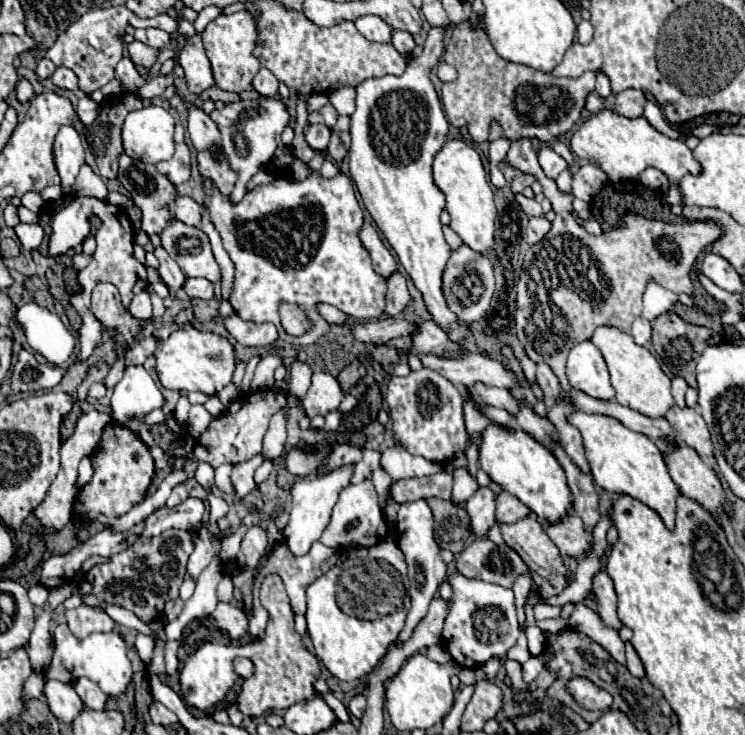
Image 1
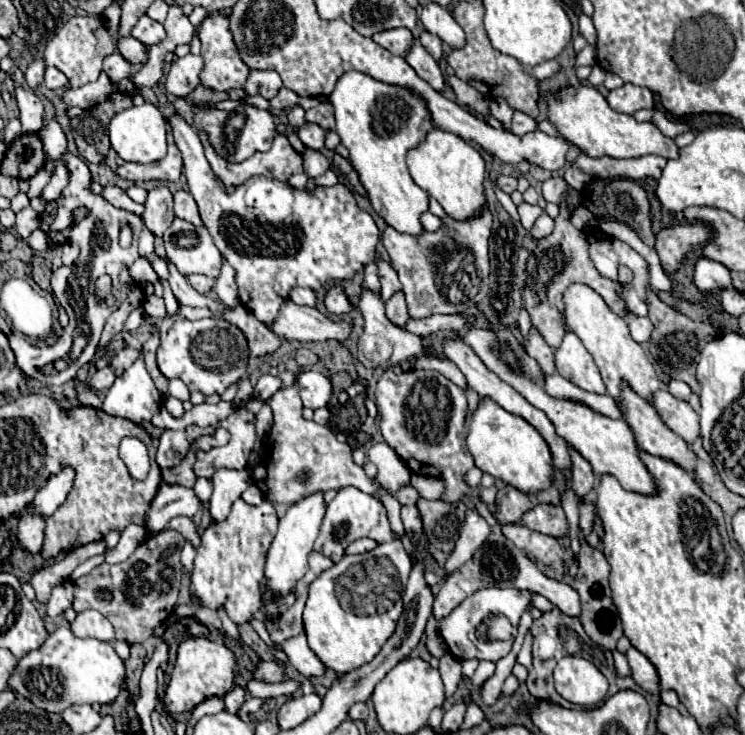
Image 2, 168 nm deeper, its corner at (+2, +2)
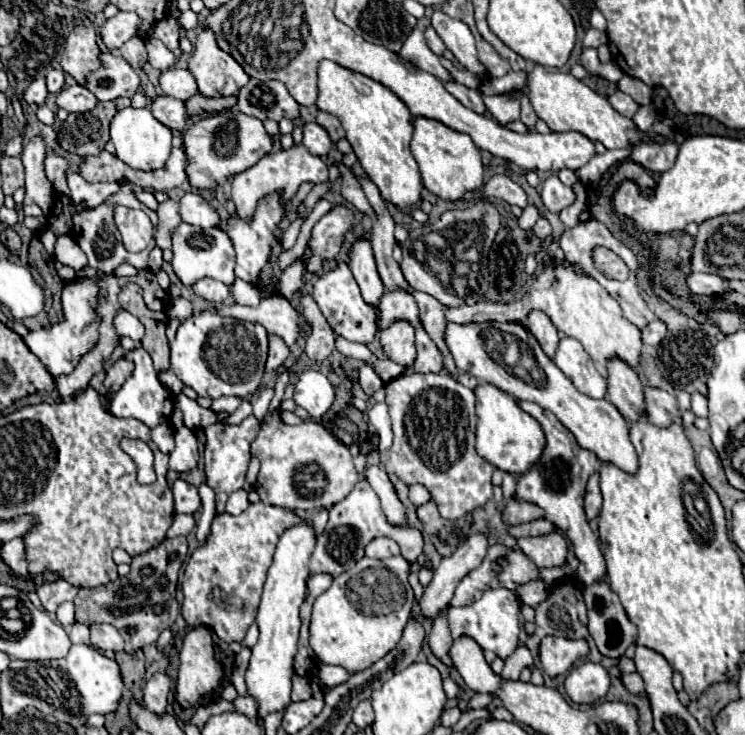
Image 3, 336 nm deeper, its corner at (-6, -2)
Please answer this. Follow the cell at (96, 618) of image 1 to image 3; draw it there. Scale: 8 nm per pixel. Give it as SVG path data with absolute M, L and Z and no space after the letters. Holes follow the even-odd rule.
M91 625L91 643L101 647L103 651L117 653L123 651L123 637L111 625Z

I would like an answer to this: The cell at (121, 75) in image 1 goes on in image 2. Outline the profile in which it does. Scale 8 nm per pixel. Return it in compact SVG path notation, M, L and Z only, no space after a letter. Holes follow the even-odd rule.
M113 53L103 61L103 71L111 77L111 81L121 83L121 91L131 93L133 91L133 83L127 81L127 75L131 73L131 65L125 61L125 57L121 53Z

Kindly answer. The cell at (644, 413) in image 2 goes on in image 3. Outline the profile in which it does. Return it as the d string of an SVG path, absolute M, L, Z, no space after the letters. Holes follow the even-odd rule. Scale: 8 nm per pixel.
M619 357L607 361L607 371L607 399L625 419L637 421L639 407L643 407L643 385L637 371Z

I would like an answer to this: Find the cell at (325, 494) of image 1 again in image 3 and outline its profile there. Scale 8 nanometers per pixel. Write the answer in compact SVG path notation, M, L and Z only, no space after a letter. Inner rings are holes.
M301 523L287 529L279 543L273 557L273 565L269 567L267 581L263 587L261 605L257 611L257 627L259 627L259 641L251 647L249 667L245 671L245 685L247 695L257 701L257 717L265 719L273 711L283 711L291 703L291 677L295 675L293 659L297 655L297 641L299 641L299 607L307 595L307 577L309 577L309 559L315 549L315 533L311 523Z

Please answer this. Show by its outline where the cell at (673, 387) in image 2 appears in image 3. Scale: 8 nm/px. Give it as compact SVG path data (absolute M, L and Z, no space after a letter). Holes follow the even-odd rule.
M701 393L691 395L691 411L697 417L707 417L707 399Z

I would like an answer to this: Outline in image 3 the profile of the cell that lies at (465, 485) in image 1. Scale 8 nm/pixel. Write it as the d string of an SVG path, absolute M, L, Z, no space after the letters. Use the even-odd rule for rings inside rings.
M411 485L411 487L409 487L409 501L411 501L415 507L427 503L429 499L431 499L431 495L429 495L429 491L427 491L425 487L419 487L419 485Z

